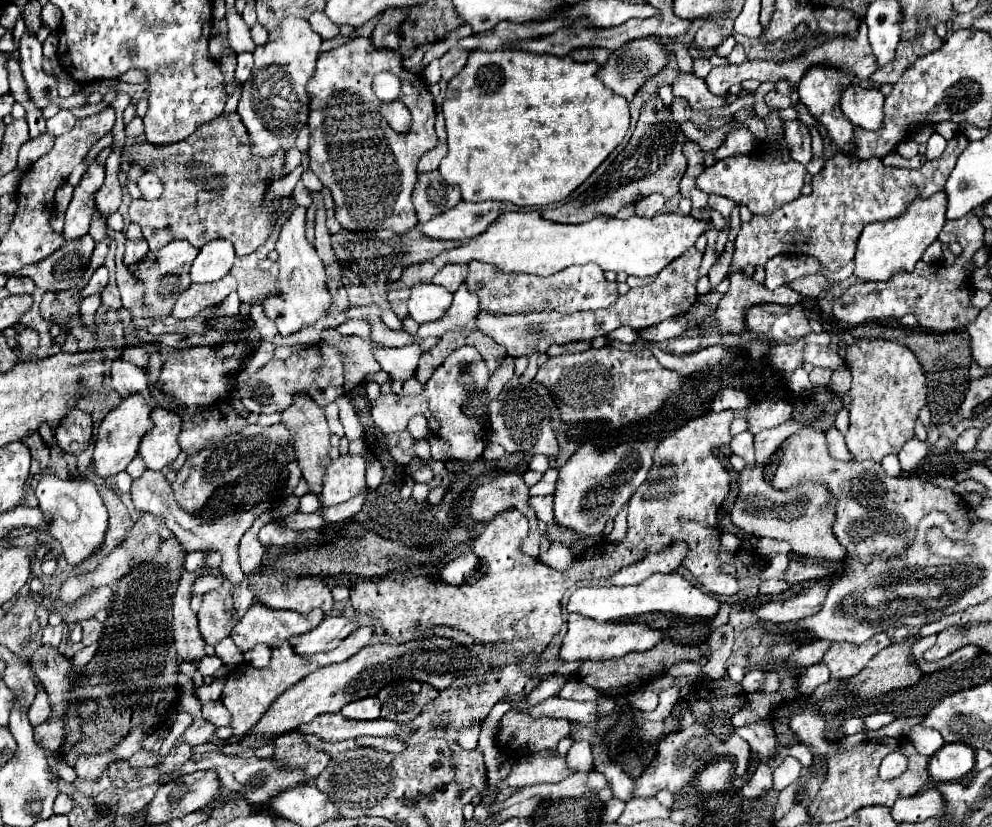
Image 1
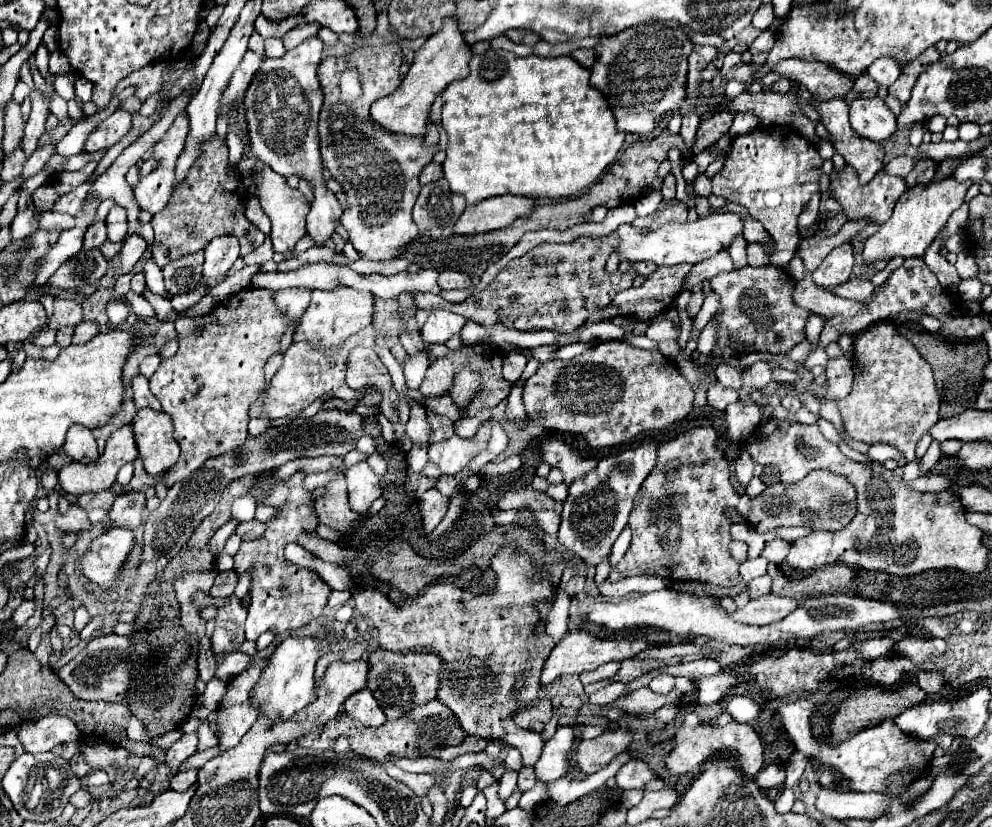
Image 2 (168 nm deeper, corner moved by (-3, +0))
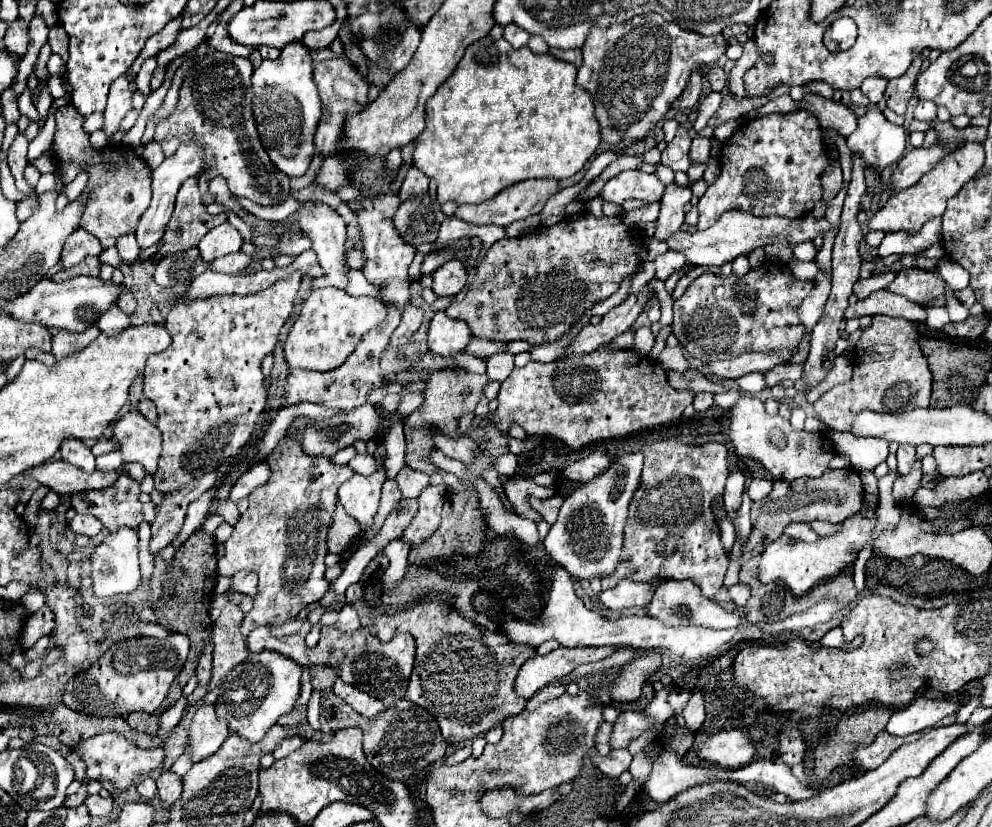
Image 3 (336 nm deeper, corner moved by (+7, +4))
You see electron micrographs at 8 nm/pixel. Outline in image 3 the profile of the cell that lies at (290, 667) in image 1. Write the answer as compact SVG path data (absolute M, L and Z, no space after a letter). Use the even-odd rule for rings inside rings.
M214 703L202 705L190 725L190 745L192 745L192 761L206 759L208 755L216 753L220 745L230 735L228 723L218 719Z

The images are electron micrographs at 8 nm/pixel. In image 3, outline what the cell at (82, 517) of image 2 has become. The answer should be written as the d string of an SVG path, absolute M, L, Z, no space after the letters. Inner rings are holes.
M76 515L74 519L68 521L68 527L74 533L86 535L86 537L94 537L94 535L100 535L102 533L102 525L98 523L98 519L94 519L90 515Z

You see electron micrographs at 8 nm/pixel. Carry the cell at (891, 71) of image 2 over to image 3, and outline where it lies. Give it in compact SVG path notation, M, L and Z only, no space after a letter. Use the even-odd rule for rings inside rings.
M868 77L868 79L864 79L860 89L870 99L870 103L876 105L882 99L882 95L884 95L886 83L888 83L888 79L884 79L884 77Z

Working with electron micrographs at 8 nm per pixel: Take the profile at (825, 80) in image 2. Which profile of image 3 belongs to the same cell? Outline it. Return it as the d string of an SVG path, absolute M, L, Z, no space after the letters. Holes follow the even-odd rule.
M806 83L804 85L804 89L808 89L810 93L816 93L816 95L820 95L820 97L824 97L824 99L832 99L832 93L834 93L834 89L828 85L828 83Z

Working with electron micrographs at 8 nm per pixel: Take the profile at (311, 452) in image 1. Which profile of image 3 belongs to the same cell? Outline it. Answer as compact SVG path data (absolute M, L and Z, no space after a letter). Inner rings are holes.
M336 503L332 523L328 529L328 551L344 555L350 543L360 535L360 525L354 517L350 517L340 503Z

